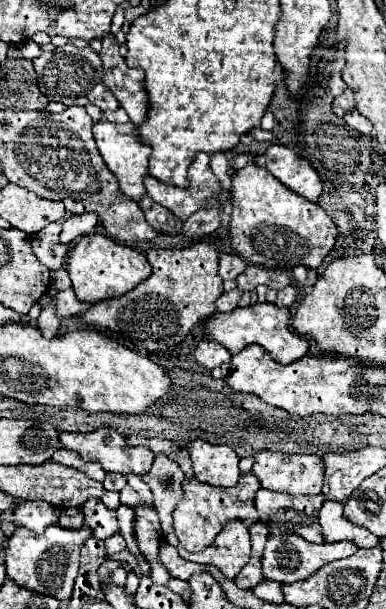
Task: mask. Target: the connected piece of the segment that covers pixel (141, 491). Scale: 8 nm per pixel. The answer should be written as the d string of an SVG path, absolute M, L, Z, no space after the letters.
M128 475L126 477L128 479L128 485L140 495L140 499L142 501L146 501L146 503L152 503L152 493L150 493L150 487L142 481L142 477L140 475Z

